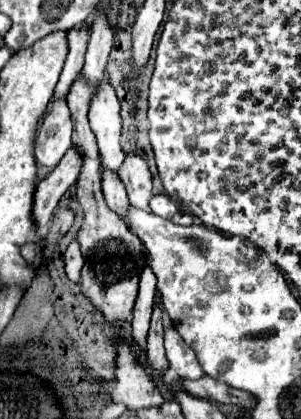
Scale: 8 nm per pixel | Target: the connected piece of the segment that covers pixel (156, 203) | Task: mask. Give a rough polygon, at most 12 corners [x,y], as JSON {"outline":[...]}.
{"outline":[[164,194],[152,196],[150,208],[156,216],[176,224],[192,224],[176,202]]}

